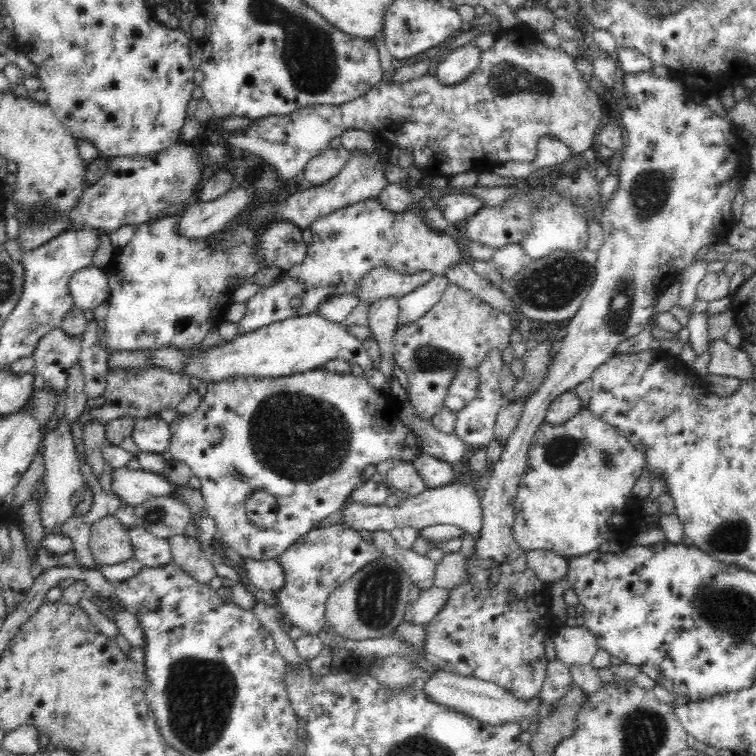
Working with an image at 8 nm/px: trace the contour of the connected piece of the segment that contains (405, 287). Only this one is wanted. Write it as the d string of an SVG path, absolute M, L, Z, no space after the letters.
M380 264L376 269L369 270L360 282L356 282L358 302L367 302L370 306L374 301L384 298L400 300L428 282L432 274L428 271L416 272L416 274L400 274L394 269Z

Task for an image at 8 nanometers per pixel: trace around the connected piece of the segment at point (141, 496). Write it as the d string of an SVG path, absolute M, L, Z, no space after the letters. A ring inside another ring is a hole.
M127 466L112 470L112 493L128 506L138 504L154 498L169 496L174 485L159 474L139 469L129 469Z

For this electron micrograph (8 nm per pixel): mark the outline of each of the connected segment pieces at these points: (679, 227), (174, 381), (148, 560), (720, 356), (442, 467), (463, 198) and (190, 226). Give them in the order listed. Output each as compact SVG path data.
M644 70L644 72L634 72L634 74L624 73L622 76L624 82L624 98L620 102L620 114L622 117L622 123L624 125L624 154L622 157L622 163L620 164L620 174L618 175L619 185L614 191L614 194L609 198L605 211L603 212L603 244L597 252L596 261L596 276L592 283L591 289L588 291L586 298L582 301L576 315L570 319L566 328L566 335L556 345L557 349L552 356L552 360L546 364L546 374L536 389L536 392L529 396L526 400L520 420L517 422L516 428L512 431L512 434L508 436L504 450L502 451L500 460L493 464L493 471L488 478L487 487L484 488L481 497L481 512L482 512L482 525L480 533L476 540L474 540L474 554L465 560L466 573L468 578L450 588L448 590L448 600L444 602L444 606L440 608L440 612L434 616L433 620L425 626L425 640L424 640L424 652L423 656L428 660L430 664L433 664L438 669L451 671L452 673L462 674L464 676L472 676L479 678L480 680L496 683L498 686L503 686L510 694L513 694L516 698L522 700L528 700L536 696L541 691L547 675L548 660L545 655L545 640L553 638L561 627L556 622L554 616L551 614L550 602L549 602L549 584L542 582L535 574L528 568L525 558L525 551L519 546L514 539L514 524L515 524L515 507L517 490L521 482L521 476L525 474L528 464L528 453L531 449L535 432L539 429L539 426L545 422L545 415L548 407L555 401L561 394L568 391L574 391L575 388L584 381L591 378L592 373L602 366L605 362L608 362L615 354L616 348L624 340L636 336L639 332L646 330L652 322L652 309L654 298L657 298L661 292L672 285L680 274L680 271L690 266L695 262L694 256L696 252L702 248L702 246L710 246L724 241L728 229L731 227L732 222L730 210L732 208L732 202L736 193L740 191L741 182L748 178L748 174L751 174L751 163L748 155L748 148L742 139L737 138L732 130L732 123L722 115L714 113L706 105L706 103L692 102L688 100L688 96L684 94L684 88L682 85L676 84L673 80L673 76L656 77L651 70Z
M158 368L146 369L141 373L126 373L126 371L108 373L103 405L89 412L83 412L77 423L84 426L90 421L98 421L104 425L111 420L122 417L143 419L152 415L164 416L166 410L176 409L178 403L181 403L191 390L192 386L188 375L176 374Z
M136 524L126 530L133 547L133 557L143 567L162 567L172 561L171 549L166 539L153 536Z
M724 338L708 340L710 362L709 374L749 380L754 374L754 365L740 349L729 345Z
M426 453L411 463L416 467L428 489L442 488L452 484L460 470L457 466Z
M465 191L458 194L444 194L435 204L436 209L442 211L442 215L446 217L449 224L456 222L460 224L461 221L476 214L482 206L482 201L479 198Z
M236 187L217 199L186 205L176 222L176 233L188 239L206 239L222 232L250 202L250 193Z

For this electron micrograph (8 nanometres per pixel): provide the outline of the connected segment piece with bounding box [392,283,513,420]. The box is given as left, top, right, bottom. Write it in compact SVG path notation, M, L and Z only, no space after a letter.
M449 283L448 288L428 312L416 320L403 322L396 326L394 334L394 350L392 357L394 364L399 366L407 375L410 382L408 401L418 416L430 420L436 412L445 408L445 396L452 379L458 371L464 369L477 369L492 351L500 351L500 355L511 346L510 333L512 318L488 305L487 302L477 298L472 292L463 290L455 284Z

